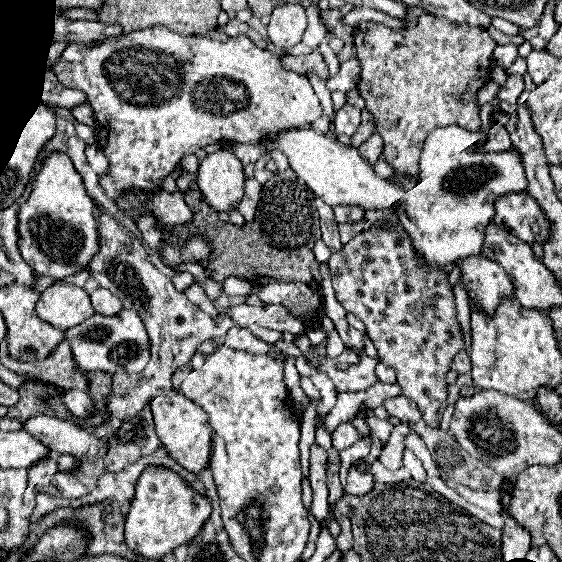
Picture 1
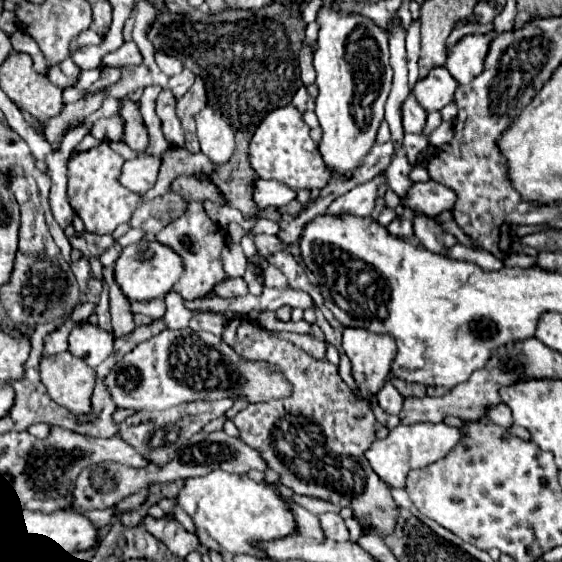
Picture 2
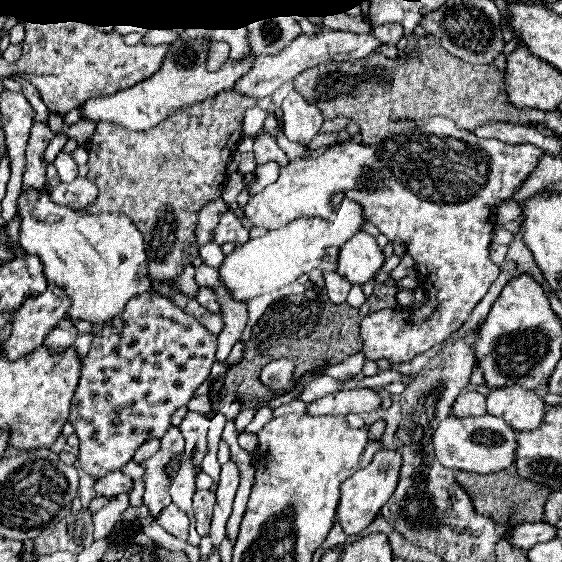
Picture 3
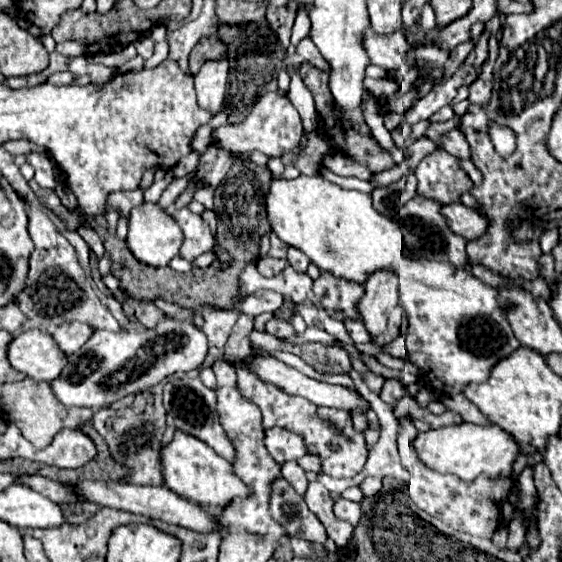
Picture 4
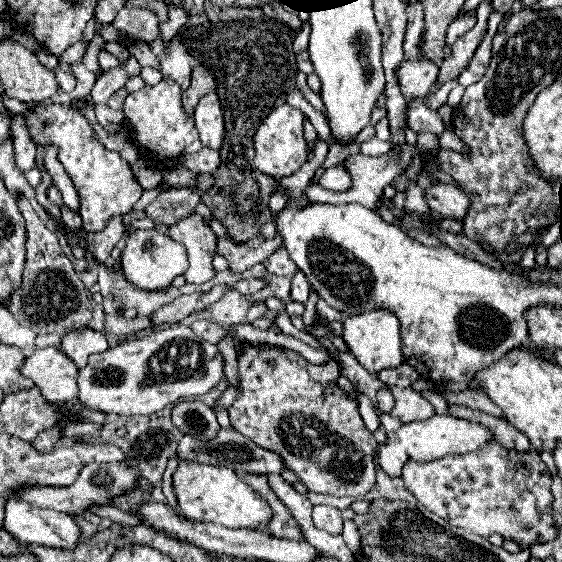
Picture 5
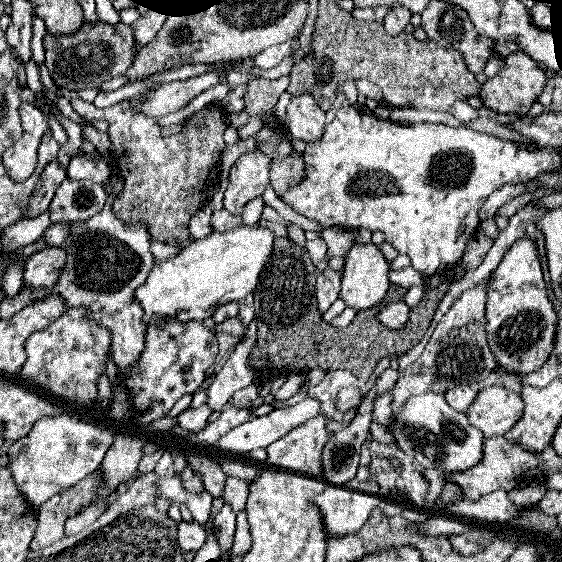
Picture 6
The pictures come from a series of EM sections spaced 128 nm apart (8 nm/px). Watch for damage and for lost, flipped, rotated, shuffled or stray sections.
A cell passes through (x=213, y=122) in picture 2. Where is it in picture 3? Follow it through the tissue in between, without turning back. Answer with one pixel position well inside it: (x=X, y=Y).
(x=302, y=121)

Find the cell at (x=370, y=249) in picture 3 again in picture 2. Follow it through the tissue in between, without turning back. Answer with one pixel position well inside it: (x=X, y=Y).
(x=145, y=271)

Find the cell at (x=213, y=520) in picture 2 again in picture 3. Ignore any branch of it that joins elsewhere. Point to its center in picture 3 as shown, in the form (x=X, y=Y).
(x=363, y=494)

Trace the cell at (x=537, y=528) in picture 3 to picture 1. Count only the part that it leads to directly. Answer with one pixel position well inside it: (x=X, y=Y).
(x=62, y=438)

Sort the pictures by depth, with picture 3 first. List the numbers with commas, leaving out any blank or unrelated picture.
3, 1, 6, 4, 5, 2

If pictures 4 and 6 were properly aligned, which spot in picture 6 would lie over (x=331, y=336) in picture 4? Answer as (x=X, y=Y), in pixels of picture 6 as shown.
(x=189, y=408)

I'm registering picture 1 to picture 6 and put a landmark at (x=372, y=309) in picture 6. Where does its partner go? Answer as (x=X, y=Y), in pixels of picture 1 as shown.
(x=204, y=220)

